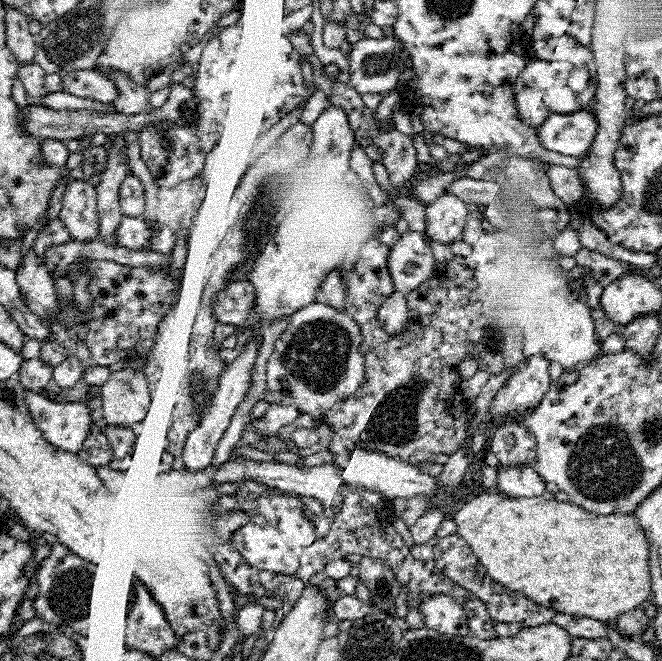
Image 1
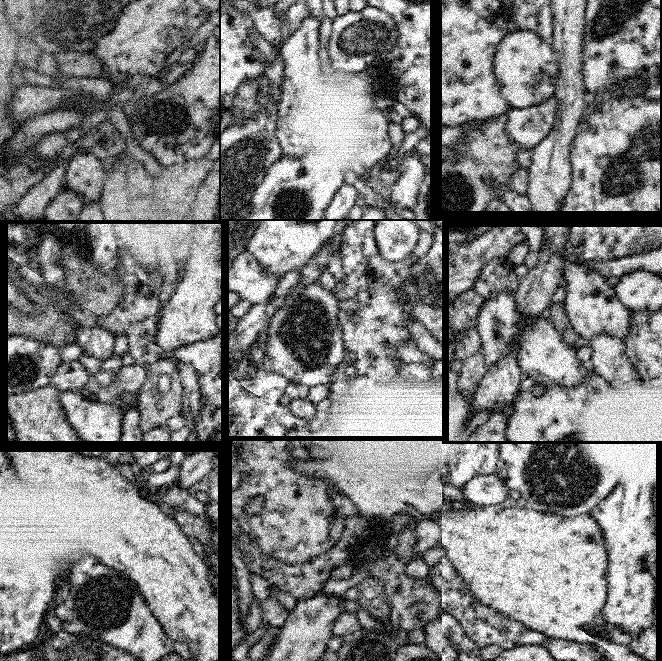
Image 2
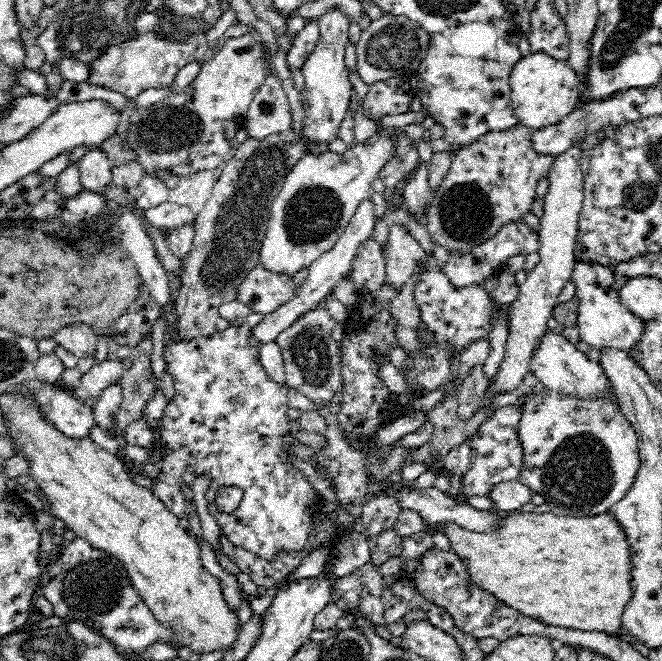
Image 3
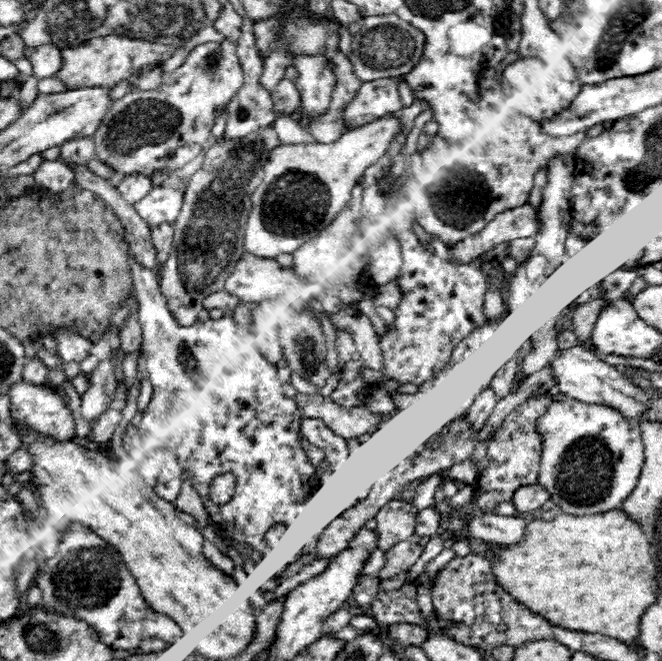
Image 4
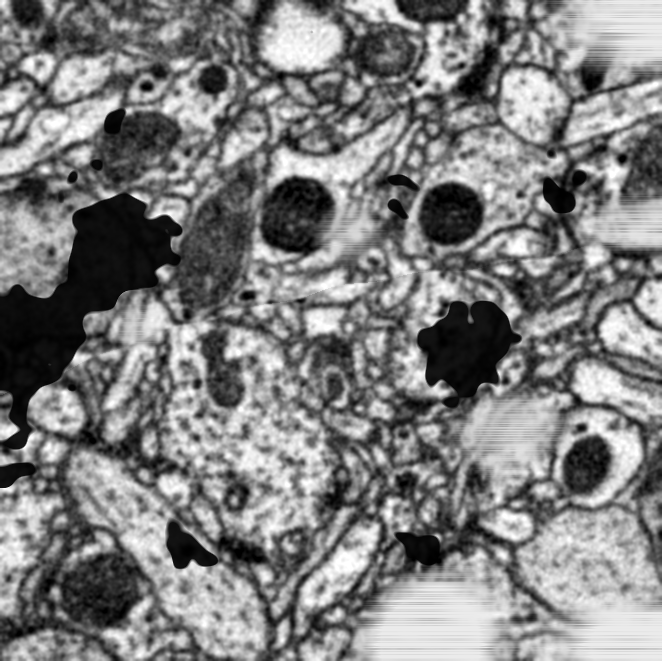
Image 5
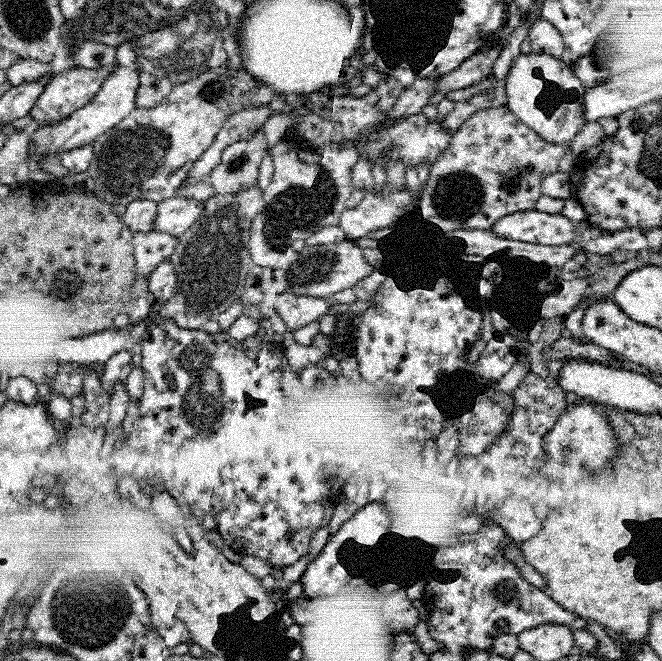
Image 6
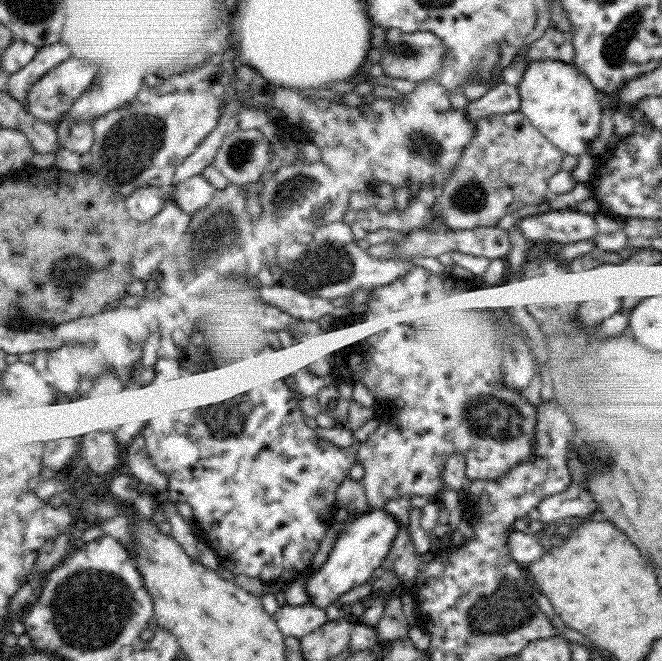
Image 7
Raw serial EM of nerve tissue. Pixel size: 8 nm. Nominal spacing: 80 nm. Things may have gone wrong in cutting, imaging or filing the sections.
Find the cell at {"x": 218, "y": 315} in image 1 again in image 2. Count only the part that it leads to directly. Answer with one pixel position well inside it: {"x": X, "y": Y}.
{"x": 244, "y": 276}

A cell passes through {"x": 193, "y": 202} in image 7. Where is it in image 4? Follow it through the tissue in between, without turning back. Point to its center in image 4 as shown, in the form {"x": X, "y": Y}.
{"x": 161, "y": 205}

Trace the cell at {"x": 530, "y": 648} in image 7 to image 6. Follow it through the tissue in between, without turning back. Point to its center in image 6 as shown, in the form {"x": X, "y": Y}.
{"x": 548, "y": 644}

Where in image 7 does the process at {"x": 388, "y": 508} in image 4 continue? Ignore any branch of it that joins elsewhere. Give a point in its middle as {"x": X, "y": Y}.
{"x": 475, "y": 603}

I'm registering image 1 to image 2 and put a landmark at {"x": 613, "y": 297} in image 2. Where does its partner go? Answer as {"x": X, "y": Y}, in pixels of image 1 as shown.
{"x": 655, "y": 290}

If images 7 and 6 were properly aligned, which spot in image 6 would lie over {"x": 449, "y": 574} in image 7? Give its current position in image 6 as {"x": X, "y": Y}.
{"x": 453, "y": 556}

